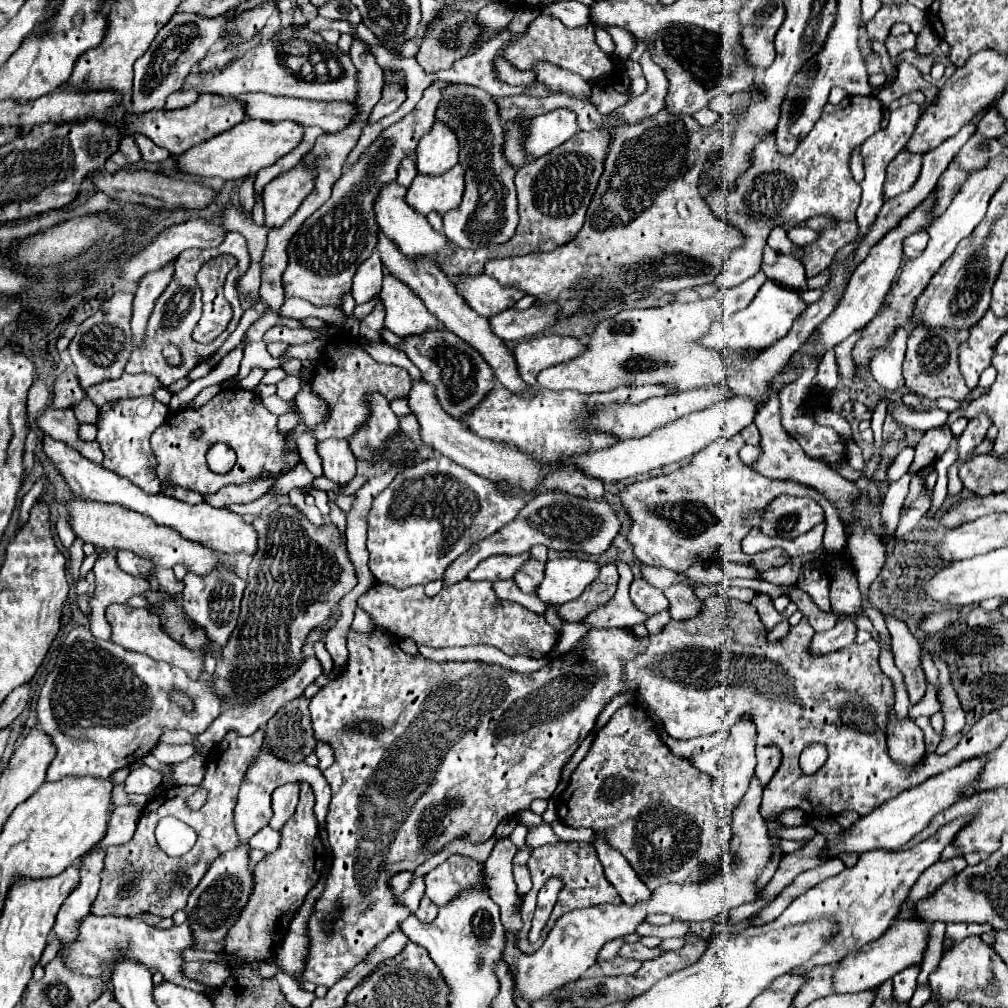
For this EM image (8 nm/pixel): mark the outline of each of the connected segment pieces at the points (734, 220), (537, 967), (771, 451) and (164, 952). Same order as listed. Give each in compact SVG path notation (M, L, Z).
M846 96L836 106L826 104L820 120L798 144L792 156L780 156L774 142L775 133L768 134L764 138L766 144L758 144L758 160L754 160L754 168L738 180L736 192L712 192L704 198L710 210L734 226L744 238L742 248L730 254L726 270L718 278L720 288L734 288L760 270L762 248L774 226L792 226L812 216L828 216L836 220L854 218L862 188L850 174L850 152L881 129L882 111L882 104L876 96Z
M604 904L586 910L574 910L560 916L550 930L548 938L544 940L542 948L532 956L522 954L514 948L512 936L506 936L506 964L516 964L516 986L526 1002L540 1000L542 996L552 994L556 988L578 980L598 956L598 950L614 938L628 936L636 930L636 926L644 920L646 912L640 906L626 906L626 904Z
M774 396L774 400L768 400L764 406L762 406L762 412L758 412L756 420L754 420L756 428L760 430L760 448L762 448L762 454L760 458L752 464L752 470L756 470L758 474L766 476L766 478L778 478L778 480L796 480L800 484L806 484L818 492L824 494L824 498L828 498L830 502L834 502L838 514L840 514L840 520L842 522L848 522L848 524L854 524L854 522L862 522L860 518L860 512L856 510L856 502L860 496L866 496L854 482L848 482L844 480L838 472L826 468L822 462L814 460L814 458L808 458L800 444L790 440L790 436L786 436L782 432L782 428L778 428L778 396Z
M88 914L82 918L80 926L78 926L78 938L70 944L60 946L60 954L64 956L64 964L76 972L80 972L82 976L94 976L100 978L102 974L112 974L112 962L114 956L122 954L126 958L138 960L140 964L144 964L152 974L160 972L164 976L166 982L174 982L178 986L184 986L188 990L194 990L198 994L206 994L208 986L204 986L202 982L190 980L184 974L184 952L186 950L196 950L196 942L192 936L192 928L188 924L182 926L174 926L170 930L160 930L154 926L144 924L142 920L136 918L118 918L118 916L94 916Z

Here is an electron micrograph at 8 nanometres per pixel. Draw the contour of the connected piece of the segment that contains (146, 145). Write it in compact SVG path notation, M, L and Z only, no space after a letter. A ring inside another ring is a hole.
M136 136L136 144L138 144L138 148L142 152L142 158L146 162L162 162L162 160L166 160L166 158L172 156L166 148L160 148L154 142L146 140L146 136Z

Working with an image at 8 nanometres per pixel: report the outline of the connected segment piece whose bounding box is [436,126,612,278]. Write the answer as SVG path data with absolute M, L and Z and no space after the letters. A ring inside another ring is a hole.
M600 126L592 132L580 130L574 138L566 140L562 146L544 154L542 158L528 162L516 172L516 190L518 190L518 228L514 236L504 244L486 246L480 250L464 250L450 242L450 254L438 256L438 266L450 278L458 274L480 274L484 272L484 264L490 258L508 258L516 254L528 254L532 250L554 250L566 242L570 242L584 224L586 208L594 196L598 180L604 172L604 160L610 152L612 132L610 126Z

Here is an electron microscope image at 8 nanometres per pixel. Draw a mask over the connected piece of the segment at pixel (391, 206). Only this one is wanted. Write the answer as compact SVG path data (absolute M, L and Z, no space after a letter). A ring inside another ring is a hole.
M390 182L384 184L378 192L378 198L374 202L374 212L376 212L376 222L382 228L382 232L386 232L386 236L390 236L394 242L398 242L398 246L402 248L402 252L414 256L436 256L438 252L450 252L448 250L448 238L444 232L434 232L426 220L426 216L414 212L406 202L404 202L404 194L406 188L400 186L398 182Z

